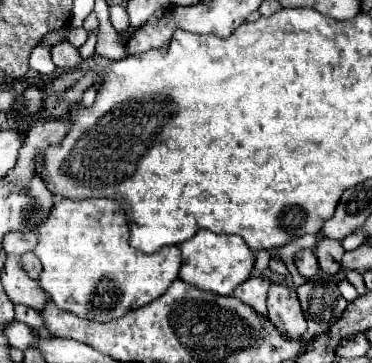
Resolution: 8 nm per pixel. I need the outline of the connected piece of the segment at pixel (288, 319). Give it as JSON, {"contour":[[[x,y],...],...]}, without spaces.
{"contour":[[[272,283],[268,291],[268,319],[284,337],[304,337],[306,319],[292,283]]]}

